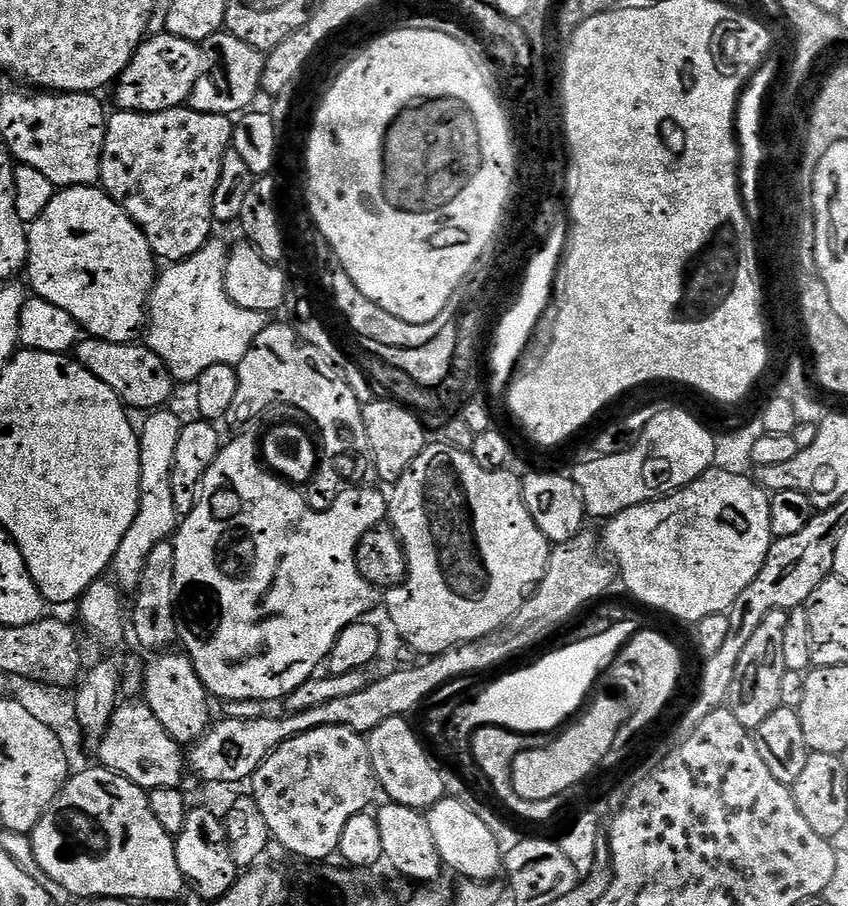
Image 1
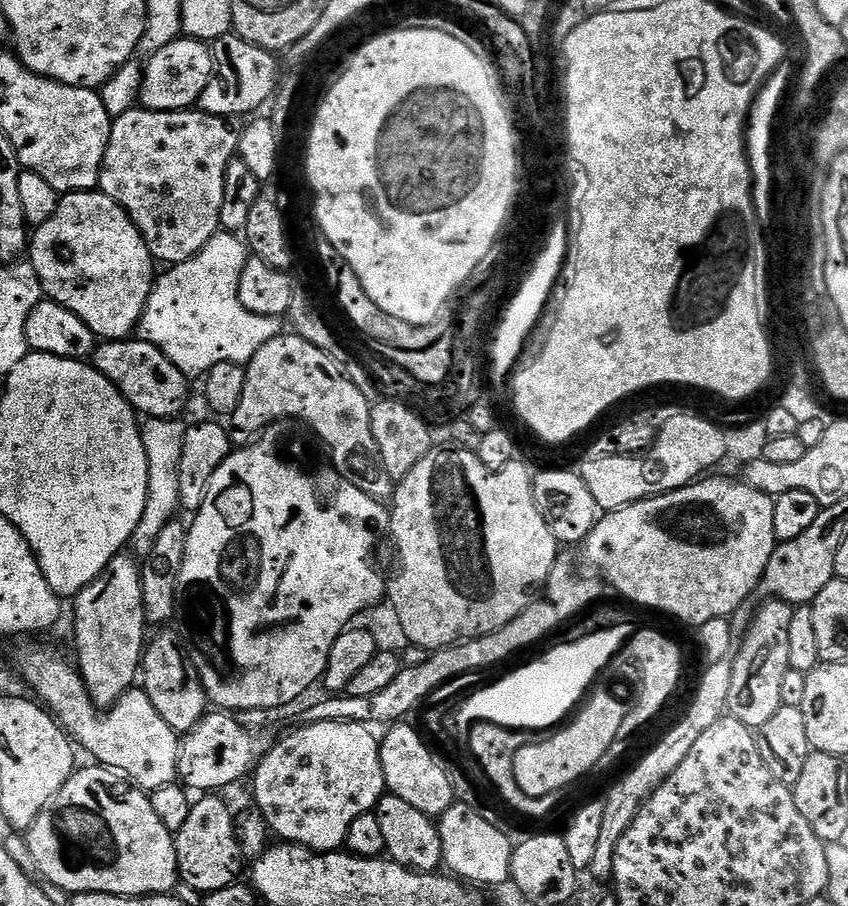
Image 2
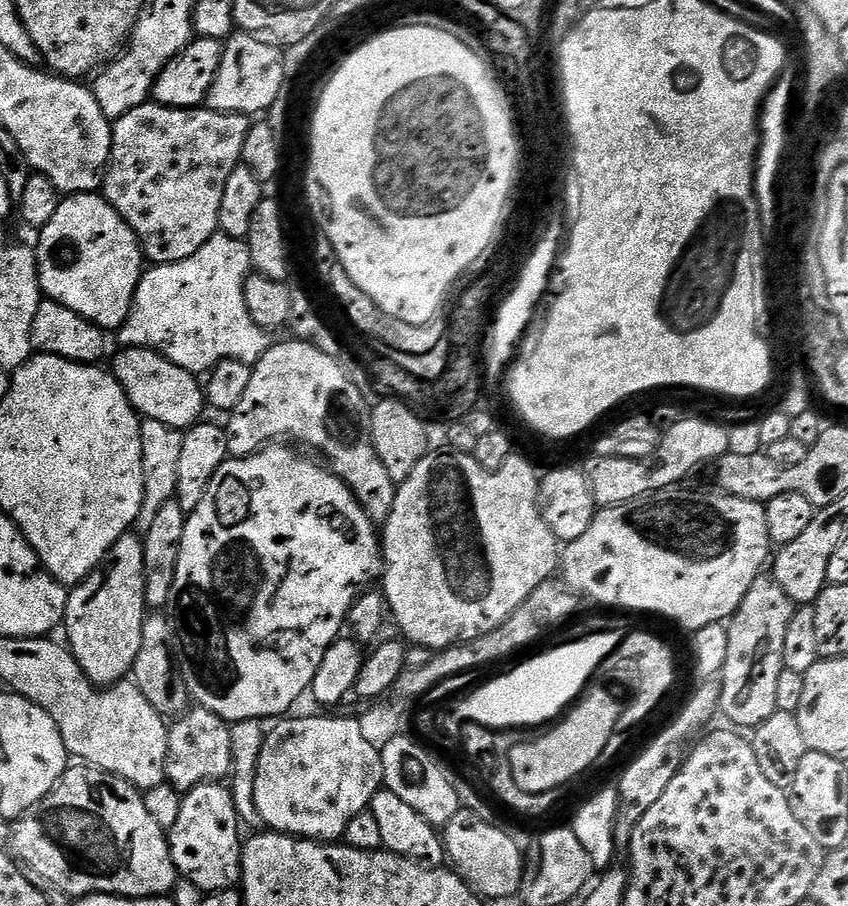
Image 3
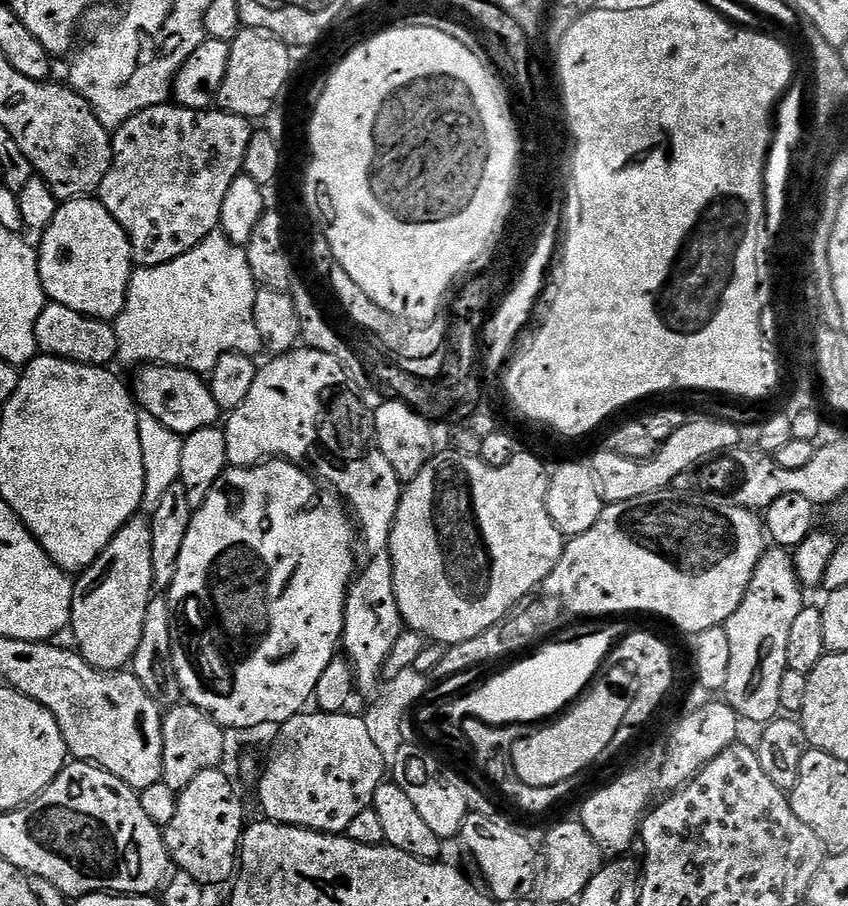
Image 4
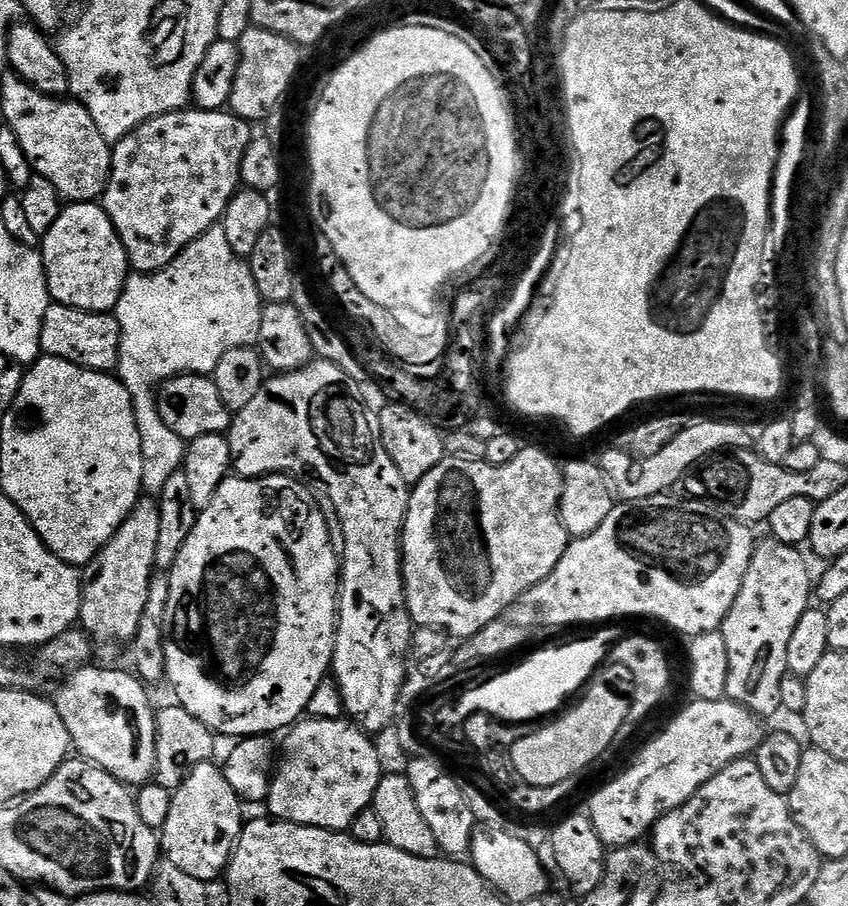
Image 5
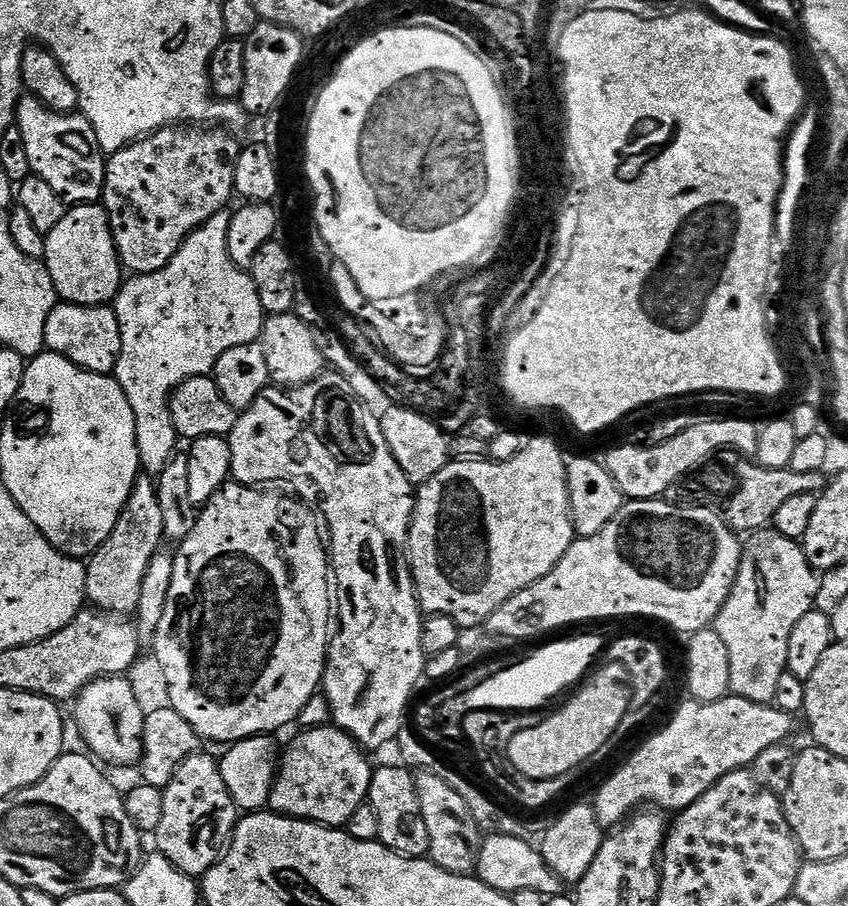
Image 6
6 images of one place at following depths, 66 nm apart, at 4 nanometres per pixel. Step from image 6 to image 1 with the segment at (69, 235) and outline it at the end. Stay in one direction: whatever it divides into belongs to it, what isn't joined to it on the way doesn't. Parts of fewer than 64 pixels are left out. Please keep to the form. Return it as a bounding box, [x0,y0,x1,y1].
[26,186,158,344]

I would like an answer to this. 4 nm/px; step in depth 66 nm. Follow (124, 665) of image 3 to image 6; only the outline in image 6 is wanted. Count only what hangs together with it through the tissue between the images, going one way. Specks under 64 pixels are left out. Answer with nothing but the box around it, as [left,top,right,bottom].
[86,474,164,618]

